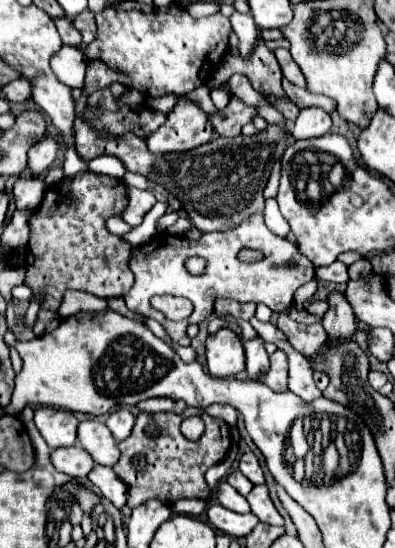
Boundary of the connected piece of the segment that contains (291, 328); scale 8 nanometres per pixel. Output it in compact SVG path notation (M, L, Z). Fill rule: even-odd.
M287 312L279 316L277 328L287 336L287 342L303 356L313 354L313 350L317 350L317 346L323 346L327 340L327 332L323 330L321 324L311 324L311 326L299 324L291 320Z

